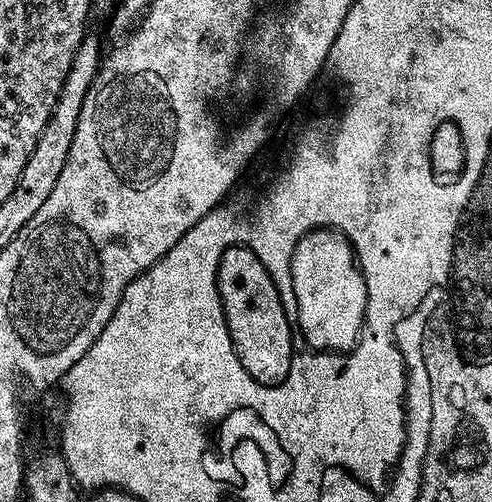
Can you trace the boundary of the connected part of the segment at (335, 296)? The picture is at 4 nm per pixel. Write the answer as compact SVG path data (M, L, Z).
M329 227L302 236L290 260L290 285L297 301L298 326L307 346L315 352L351 352L366 318L367 285L346 237Z

